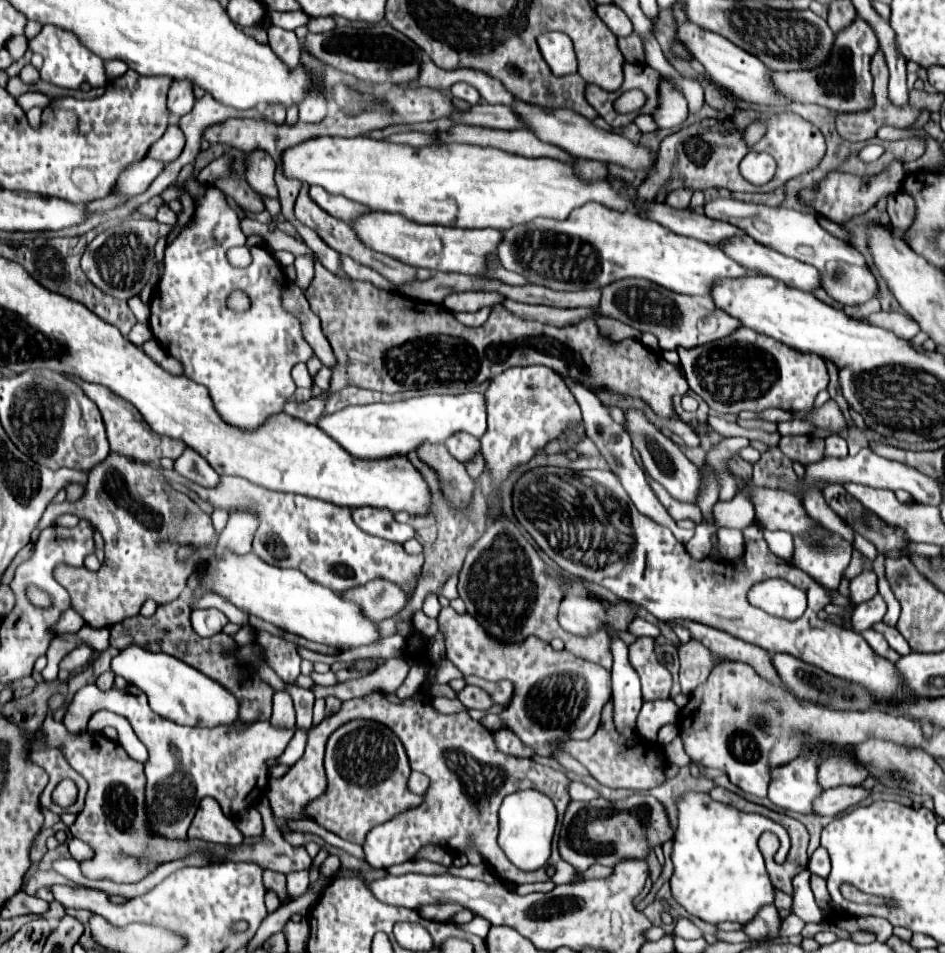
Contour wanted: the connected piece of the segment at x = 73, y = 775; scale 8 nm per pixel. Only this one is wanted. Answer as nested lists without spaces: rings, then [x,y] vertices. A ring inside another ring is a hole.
[[[45,749],[45,751],[35,751],[35,753],[31,755],[31,759],[33,759],[37,765],[41,765],[41,767],[49,773],[49,777],[51,777],[49,785],[47,785],[45,791],[41,793],[41,805],[47,807],[47,809],[51,809],[51,811],[57,813],[57,815],[63,815],[63,813],[79,813],[79,811],[83,809],[83,801],[85,801],[85,795],[87,795],[87,781],[67,763],[65,755],[63,755],[59,749]],[[63,779],[71,779],[71,781],[75,781],[75,785],[79,787],[79,799],[77,799],[71,807],[67,807],[67,809],[55,805],[55,803],[51,801],[51,791],[53,791],[53,789],[57,787],[57,783],[63,781]]]

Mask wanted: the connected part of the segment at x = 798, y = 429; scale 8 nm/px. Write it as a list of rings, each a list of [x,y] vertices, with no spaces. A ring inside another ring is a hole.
[[[791,419],[778,424],[778,432],[781,437],[786,435],[807,435],[813,433],[812,425],[800,419]]]

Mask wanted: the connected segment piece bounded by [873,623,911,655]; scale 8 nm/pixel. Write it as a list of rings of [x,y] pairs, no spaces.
[[[879,623],[879,627],[873,627],[875,631],[879,631],[879,633],[883,633],[885,637],[887,637],[887,641],[889,641],[889,645],[893,647],[893,649],[901,649],[901,653],[899,655],[907,655],[907,653],[911,653],[911,647],[907,645],[907,641],[901,637],[901,633],[895,629],[895,627],[889,627],[889,625],[883,625],[883,623]]]

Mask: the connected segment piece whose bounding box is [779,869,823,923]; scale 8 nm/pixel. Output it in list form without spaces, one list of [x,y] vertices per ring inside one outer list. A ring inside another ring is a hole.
[[[807,869],[793,877],[793,903],[789,909],[779,909],[781,921],[787,915],[797,915],[805,923],[821,923],[823,913],[815,905],[815,899],[813,899],[811,887],[809,887],[809,877],[811,877],[811,873]]]

